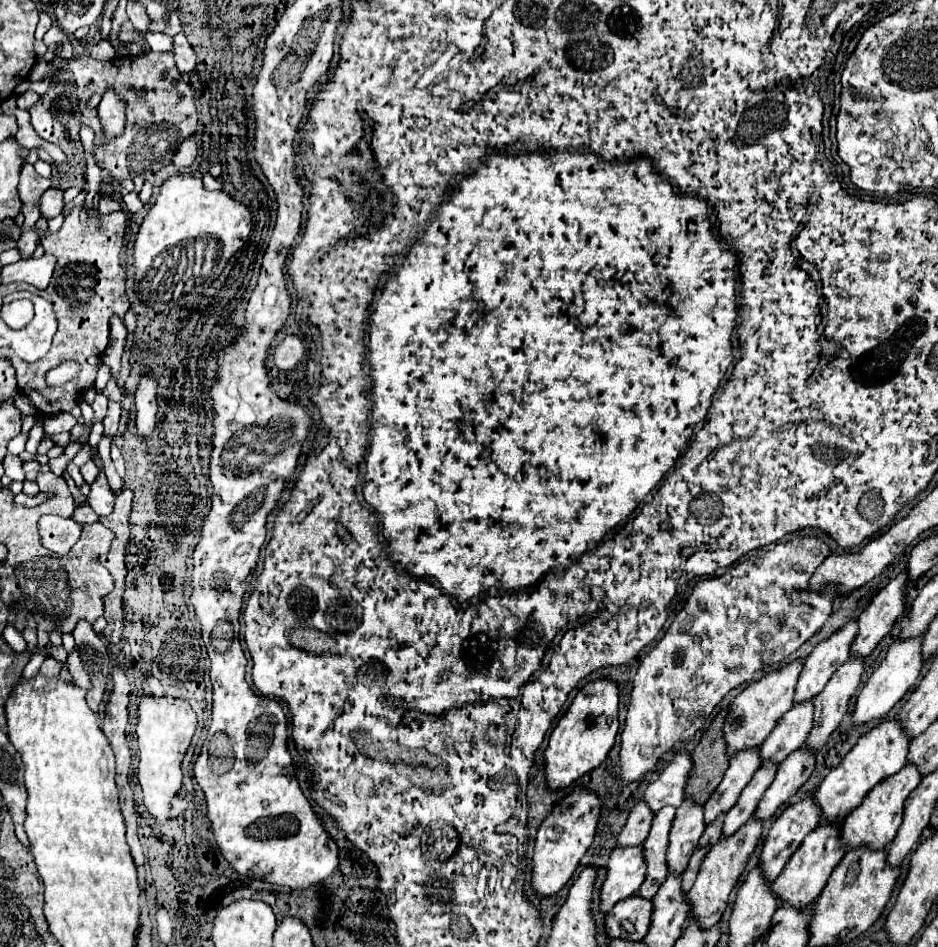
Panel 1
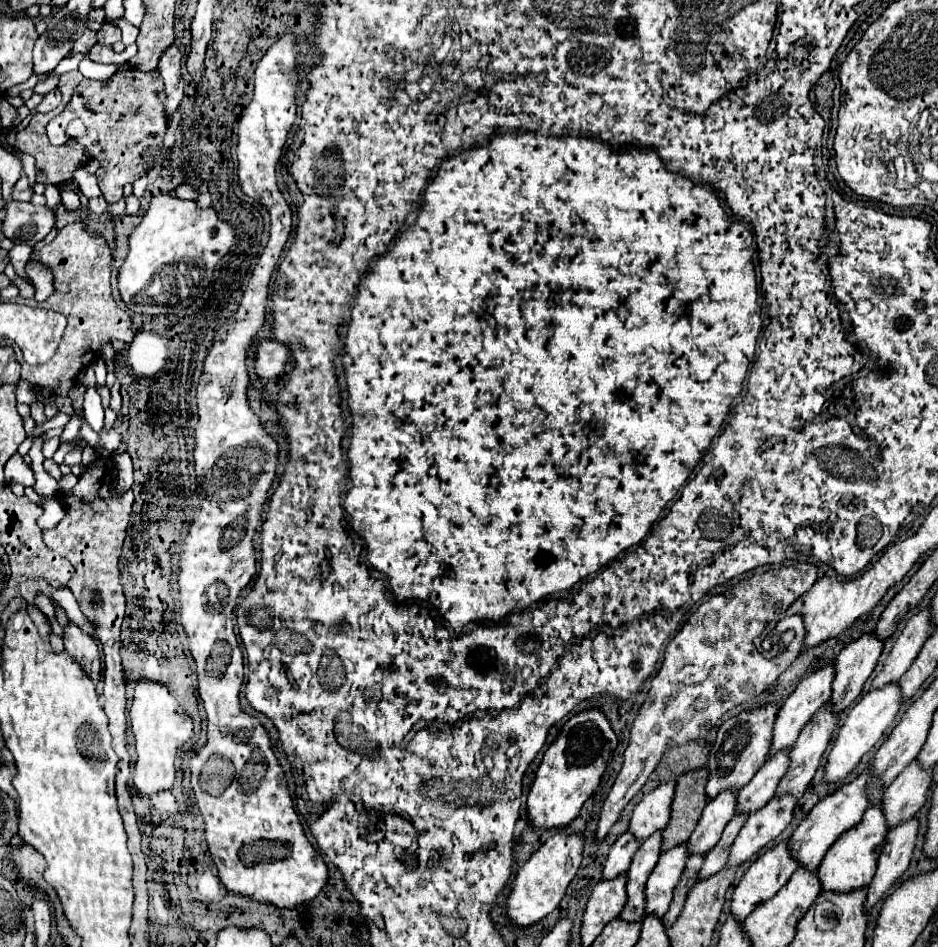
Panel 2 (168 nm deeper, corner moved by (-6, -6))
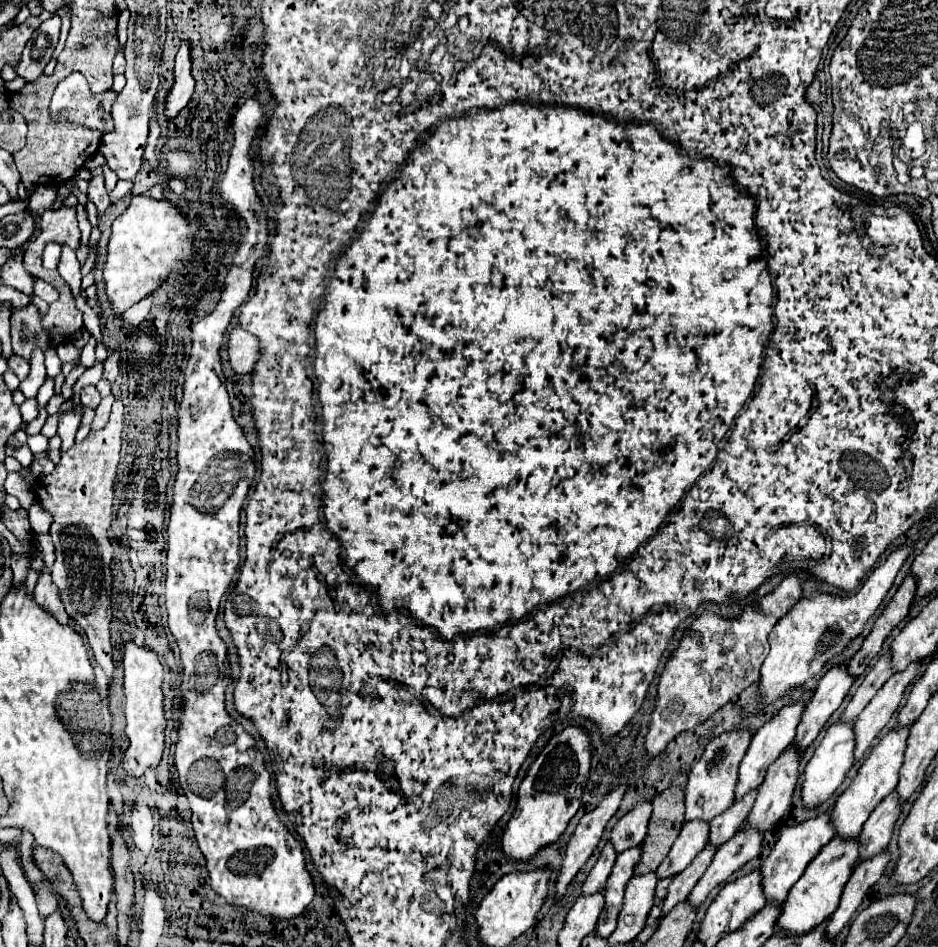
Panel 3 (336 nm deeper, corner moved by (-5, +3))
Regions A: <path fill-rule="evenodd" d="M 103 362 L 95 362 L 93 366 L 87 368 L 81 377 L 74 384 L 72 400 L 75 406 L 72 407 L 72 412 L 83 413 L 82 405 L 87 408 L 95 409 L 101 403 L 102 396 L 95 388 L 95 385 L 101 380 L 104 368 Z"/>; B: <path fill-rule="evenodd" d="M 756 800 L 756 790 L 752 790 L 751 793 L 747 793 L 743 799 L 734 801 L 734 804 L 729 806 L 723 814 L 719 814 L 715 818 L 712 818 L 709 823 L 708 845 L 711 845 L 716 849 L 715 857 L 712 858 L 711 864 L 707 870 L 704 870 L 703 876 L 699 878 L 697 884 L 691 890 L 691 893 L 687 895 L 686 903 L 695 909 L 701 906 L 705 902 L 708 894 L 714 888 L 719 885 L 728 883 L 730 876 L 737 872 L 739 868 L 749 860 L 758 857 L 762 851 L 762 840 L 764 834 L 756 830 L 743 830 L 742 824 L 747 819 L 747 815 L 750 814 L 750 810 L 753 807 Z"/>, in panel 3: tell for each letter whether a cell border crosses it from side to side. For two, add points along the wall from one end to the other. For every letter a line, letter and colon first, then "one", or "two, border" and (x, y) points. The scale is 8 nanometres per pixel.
A: two, border (94, 385), (86, 384), (79, 390), (79, 401), (82, 404)
B: two, border (741, 829), (728, 840), (716, 849)

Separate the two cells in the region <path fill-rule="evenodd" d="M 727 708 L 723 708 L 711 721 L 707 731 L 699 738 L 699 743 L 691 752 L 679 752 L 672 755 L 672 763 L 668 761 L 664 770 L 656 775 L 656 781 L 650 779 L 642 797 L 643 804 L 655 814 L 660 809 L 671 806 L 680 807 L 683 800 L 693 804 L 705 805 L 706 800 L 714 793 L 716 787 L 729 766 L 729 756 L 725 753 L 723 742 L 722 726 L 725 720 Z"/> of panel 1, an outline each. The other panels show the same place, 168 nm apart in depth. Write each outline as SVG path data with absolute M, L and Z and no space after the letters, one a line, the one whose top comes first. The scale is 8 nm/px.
M727 708L717 713L691 751L691 771L687 776L686 786L683 786L683 800L704 806L722 781L729 766L729 756L726 756L722 735L726 714Z
M679 752L672 755L664 770L656 775L656 781L650 779L642 797L643 804L655 814L660 809L671 806L680 807L683 802L683 786L691 771L691 752Z

